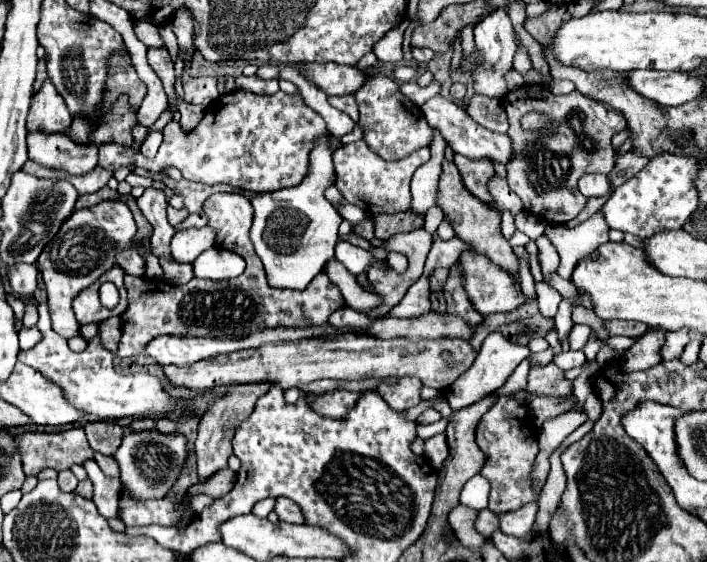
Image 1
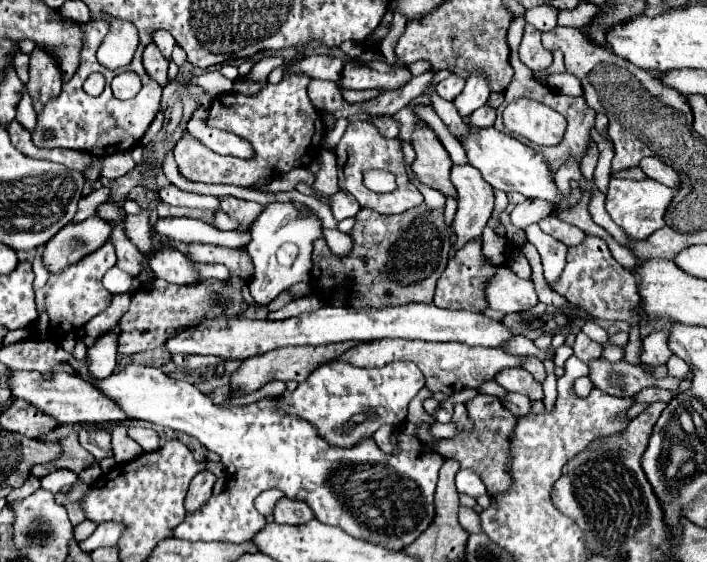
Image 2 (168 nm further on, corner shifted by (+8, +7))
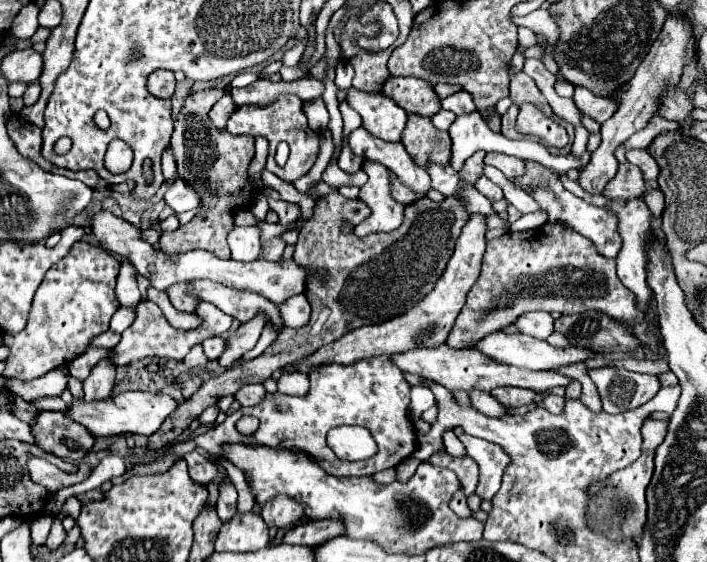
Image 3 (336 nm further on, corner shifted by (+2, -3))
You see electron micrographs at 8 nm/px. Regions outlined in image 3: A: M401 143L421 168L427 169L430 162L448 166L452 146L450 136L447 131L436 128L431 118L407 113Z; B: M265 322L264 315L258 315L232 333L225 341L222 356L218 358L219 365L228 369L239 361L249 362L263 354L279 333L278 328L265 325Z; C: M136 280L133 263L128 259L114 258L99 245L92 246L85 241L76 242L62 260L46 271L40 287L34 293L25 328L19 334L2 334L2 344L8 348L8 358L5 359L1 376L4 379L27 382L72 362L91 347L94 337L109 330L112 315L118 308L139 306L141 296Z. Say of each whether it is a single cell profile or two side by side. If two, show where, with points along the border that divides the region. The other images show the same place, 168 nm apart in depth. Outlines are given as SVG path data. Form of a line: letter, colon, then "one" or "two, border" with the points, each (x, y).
A: one
B: two, border (265, 325), (256, 343), (240, 358), (241, 360)
C: two, border (120, 260), (114, 290), (116, 300), (121, 306)

